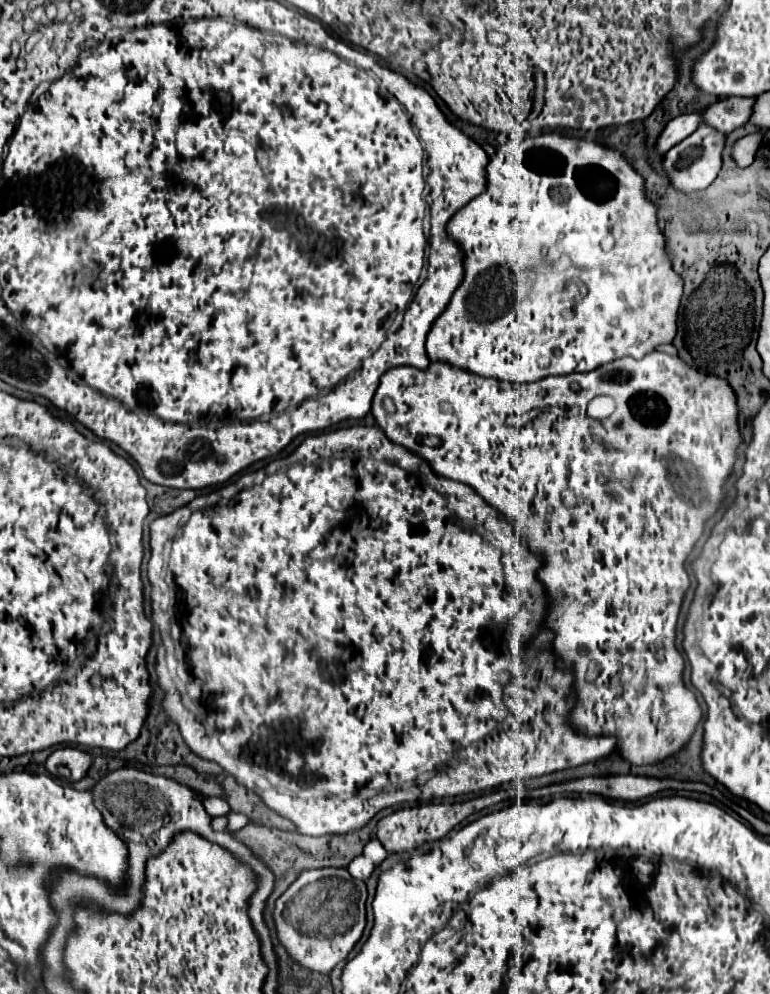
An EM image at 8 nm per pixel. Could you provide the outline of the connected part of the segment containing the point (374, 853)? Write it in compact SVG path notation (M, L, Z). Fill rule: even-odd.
M373 837L373 839L365 845L365 849L363 849L363 857L369 859L371 863L379 865L379 863L387 857L387 851L385 851L385 849L379 845L379 841Z

